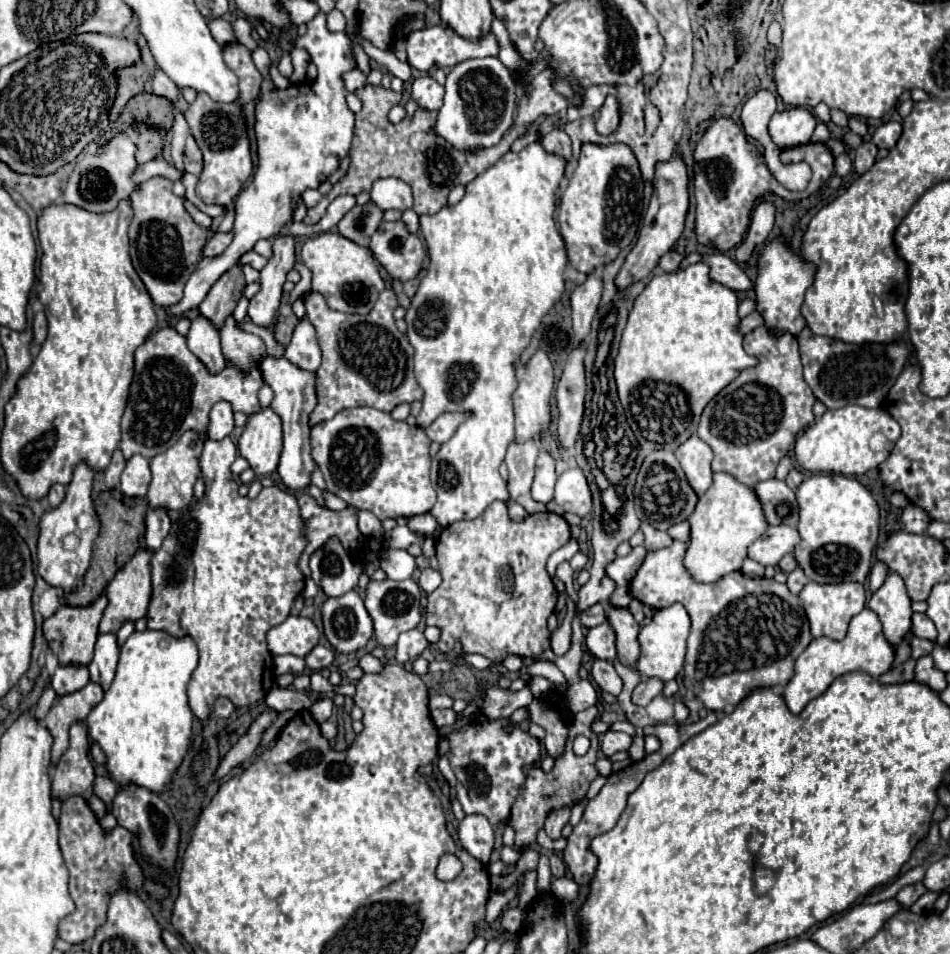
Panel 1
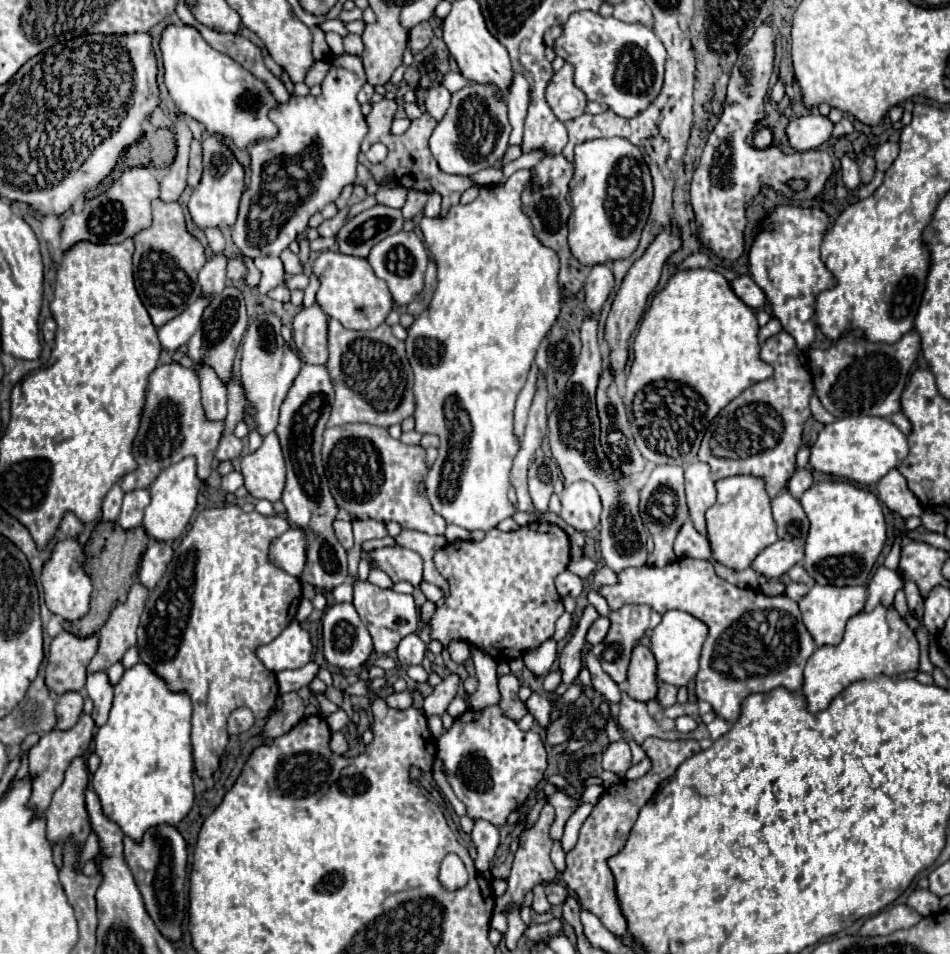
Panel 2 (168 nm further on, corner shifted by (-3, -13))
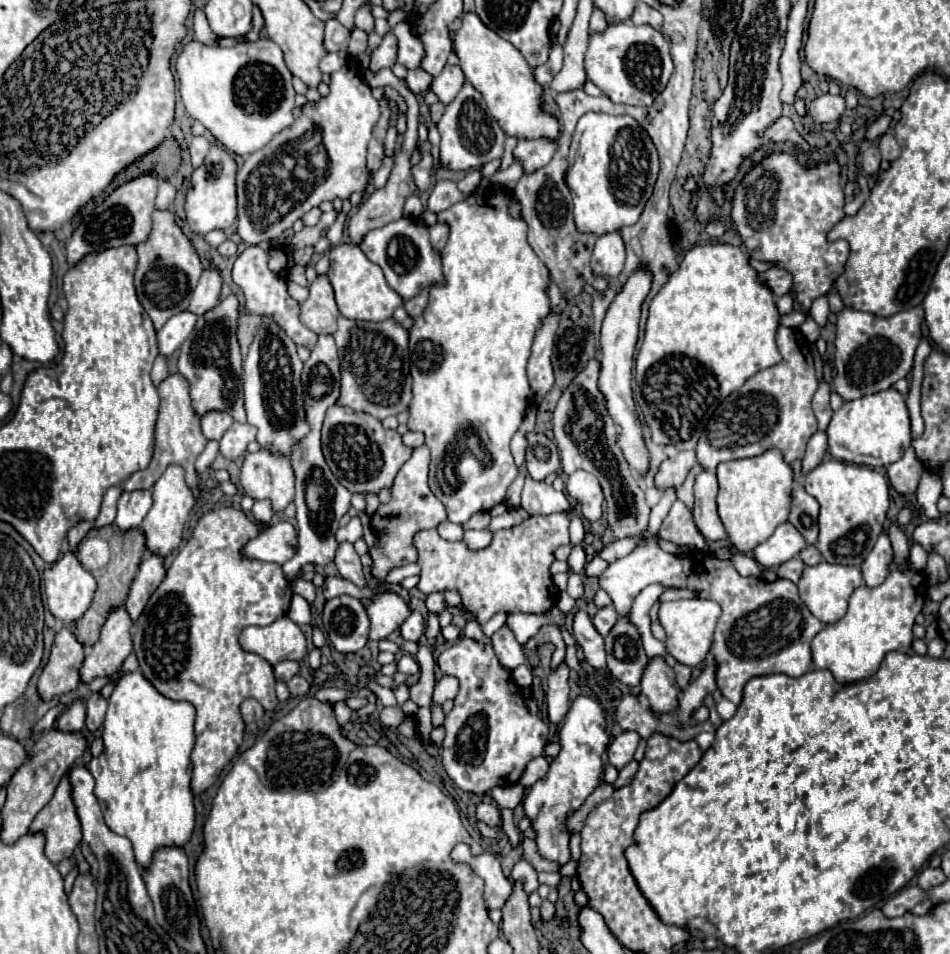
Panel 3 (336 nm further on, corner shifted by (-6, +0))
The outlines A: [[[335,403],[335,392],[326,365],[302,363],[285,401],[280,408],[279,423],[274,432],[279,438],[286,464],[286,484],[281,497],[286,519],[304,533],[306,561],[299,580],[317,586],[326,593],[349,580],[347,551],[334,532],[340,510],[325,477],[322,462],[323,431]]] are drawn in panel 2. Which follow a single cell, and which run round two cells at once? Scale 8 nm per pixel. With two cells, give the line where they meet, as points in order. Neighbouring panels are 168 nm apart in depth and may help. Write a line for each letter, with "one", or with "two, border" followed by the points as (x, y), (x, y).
A: one

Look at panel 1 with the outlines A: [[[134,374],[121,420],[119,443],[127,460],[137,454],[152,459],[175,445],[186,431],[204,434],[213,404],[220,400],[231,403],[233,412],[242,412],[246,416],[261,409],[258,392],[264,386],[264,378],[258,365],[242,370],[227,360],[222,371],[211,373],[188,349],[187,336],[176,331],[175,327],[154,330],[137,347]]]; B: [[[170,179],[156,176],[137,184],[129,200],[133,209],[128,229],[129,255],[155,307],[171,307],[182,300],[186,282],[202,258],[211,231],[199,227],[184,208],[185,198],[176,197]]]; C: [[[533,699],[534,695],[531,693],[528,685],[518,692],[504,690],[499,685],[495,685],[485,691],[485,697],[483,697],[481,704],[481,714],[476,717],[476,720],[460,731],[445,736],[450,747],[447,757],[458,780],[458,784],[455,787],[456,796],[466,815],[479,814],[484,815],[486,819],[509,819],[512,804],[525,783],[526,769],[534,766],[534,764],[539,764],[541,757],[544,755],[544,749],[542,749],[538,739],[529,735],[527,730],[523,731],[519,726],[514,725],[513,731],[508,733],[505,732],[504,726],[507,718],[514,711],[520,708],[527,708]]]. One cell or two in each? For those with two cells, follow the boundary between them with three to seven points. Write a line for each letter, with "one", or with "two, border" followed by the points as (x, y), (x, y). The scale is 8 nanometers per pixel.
A: one
B: one
C: two, border (481, 714), (491, 719), (506, 719)

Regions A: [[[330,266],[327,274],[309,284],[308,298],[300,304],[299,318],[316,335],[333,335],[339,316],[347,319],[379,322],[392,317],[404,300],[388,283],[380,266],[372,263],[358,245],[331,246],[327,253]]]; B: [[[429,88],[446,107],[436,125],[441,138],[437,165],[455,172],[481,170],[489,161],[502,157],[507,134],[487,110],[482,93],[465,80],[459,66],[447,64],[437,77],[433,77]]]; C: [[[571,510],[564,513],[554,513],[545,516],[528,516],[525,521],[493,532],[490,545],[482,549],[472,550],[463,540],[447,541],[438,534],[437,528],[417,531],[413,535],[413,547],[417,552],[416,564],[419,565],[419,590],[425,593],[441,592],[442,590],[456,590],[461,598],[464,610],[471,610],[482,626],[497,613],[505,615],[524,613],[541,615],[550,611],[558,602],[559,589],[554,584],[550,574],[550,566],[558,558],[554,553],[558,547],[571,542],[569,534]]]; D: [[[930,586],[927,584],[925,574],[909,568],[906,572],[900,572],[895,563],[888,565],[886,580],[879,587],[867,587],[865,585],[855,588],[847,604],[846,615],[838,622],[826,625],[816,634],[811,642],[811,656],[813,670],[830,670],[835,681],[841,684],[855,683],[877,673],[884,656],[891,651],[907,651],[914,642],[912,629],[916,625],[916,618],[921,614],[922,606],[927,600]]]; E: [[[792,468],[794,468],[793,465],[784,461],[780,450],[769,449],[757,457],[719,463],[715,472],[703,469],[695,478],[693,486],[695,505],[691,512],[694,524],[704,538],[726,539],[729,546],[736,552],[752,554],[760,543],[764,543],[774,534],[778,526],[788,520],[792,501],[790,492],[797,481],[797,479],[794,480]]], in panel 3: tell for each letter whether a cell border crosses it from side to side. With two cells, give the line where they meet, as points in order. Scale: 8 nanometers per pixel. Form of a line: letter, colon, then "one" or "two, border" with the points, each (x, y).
A: two, border (327, 274), (326, 276), (332, 288), (337, 309), (341, 315)
B: two, border (465, 80), (455, 96), (445, 106)
C: one
D: one
E: two, border (716, 471), (718, 483), (716, 510), (726, 538)

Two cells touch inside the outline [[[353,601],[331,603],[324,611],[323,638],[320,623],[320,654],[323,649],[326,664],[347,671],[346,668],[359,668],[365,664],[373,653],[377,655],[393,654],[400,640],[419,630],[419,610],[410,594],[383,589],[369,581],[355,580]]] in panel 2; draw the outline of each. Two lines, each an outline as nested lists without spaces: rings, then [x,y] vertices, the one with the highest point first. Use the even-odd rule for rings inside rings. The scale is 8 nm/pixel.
[[[355,580],[353,586],[353,607],[359,619],[363,621],[373,642],[374,653],[377,655],[393,654],[400,640],[419,630],[419,610],[410,594],[394,592],[393,589],[383,589],[369,581]]]
[[[348,601],[342,604],[333,602],[321,616],[323,616],[323,638],[320,623],[320,654],[323,649],[325,654],[323,662],[344,671],[347,671],[346,668],[359,668],[359,666],[365,668],[366,662],[374,653],[373,642],[353,604]]]

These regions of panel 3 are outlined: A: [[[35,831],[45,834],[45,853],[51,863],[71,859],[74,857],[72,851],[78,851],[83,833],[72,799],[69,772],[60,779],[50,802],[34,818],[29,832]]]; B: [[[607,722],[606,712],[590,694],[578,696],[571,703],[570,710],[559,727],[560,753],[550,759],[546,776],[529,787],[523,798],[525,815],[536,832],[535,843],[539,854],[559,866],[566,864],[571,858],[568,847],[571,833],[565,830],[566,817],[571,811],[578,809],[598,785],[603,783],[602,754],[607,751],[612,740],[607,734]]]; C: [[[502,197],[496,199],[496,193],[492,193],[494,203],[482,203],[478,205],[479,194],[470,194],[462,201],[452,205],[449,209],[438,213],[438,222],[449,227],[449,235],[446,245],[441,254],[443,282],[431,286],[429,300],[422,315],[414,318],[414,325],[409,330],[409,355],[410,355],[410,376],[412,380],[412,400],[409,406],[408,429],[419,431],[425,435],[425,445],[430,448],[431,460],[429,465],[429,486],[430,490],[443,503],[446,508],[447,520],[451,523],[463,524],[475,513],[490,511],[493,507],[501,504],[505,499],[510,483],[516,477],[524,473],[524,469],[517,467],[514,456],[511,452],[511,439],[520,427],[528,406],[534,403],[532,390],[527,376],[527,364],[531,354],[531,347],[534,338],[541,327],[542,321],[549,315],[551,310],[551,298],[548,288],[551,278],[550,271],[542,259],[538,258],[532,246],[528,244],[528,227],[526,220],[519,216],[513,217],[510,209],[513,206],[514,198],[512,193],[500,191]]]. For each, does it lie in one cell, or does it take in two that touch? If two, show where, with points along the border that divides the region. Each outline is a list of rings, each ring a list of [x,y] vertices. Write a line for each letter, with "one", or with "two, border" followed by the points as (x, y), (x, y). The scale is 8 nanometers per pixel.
A: one
B: one
C: one

